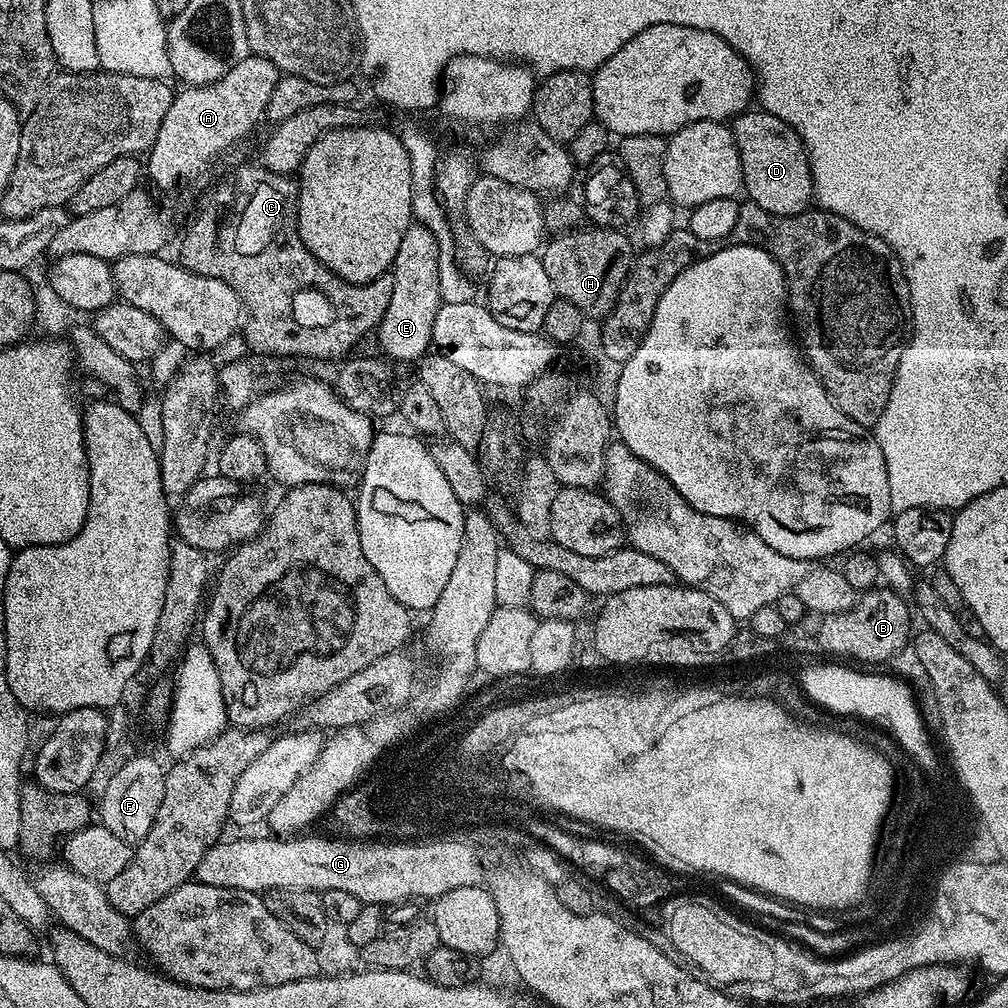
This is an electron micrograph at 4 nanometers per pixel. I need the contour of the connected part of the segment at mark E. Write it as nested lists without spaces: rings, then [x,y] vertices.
[[[414,222],[407,228],[390,269],[390,303],[376,327],[378,342],[387,357],[414,362],[429,351],[434,318],[443,301],[439,284],[439,254],[437,240],[427,227]]]

